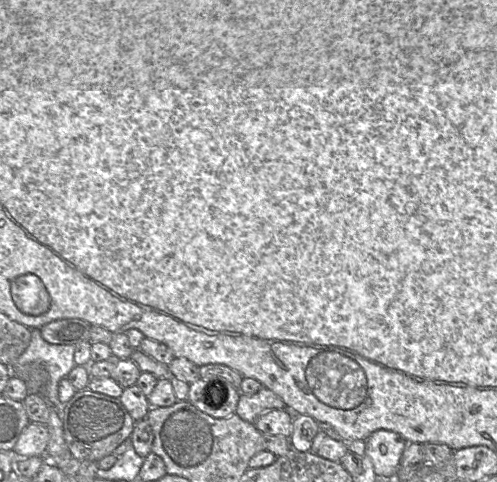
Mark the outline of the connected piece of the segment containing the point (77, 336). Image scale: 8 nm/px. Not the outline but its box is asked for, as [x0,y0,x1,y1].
[40,318,90,345]

